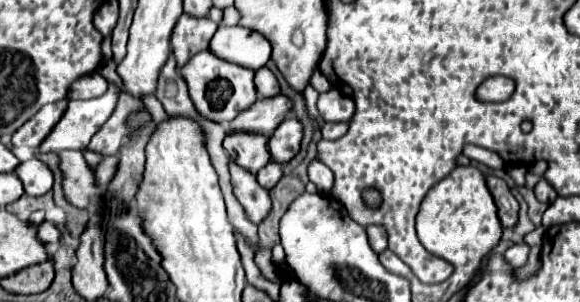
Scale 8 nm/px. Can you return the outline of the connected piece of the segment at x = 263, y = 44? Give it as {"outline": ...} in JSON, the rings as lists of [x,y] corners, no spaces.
{"outline":[[[219,25],[213,35],[209,49],[215,57],[237,63],[247,69],[261,69],[271,55],[271,47],[263,35],[245,27],[223,27]]]}

